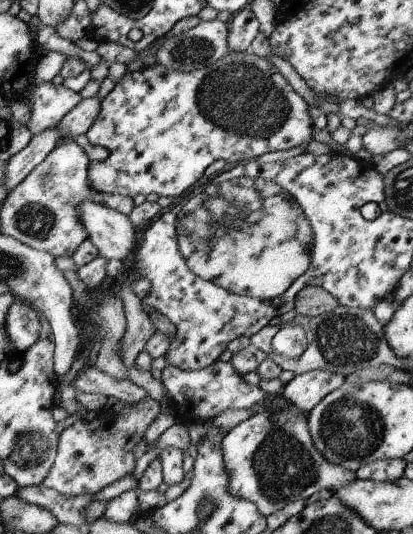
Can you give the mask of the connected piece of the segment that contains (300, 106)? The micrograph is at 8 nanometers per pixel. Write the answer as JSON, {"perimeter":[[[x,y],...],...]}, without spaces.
{"perimeter":[[[244,51],[242,53],[228,52],[223,57],[220,57],[218,61],[210,63],[206,67],[201,66],[188,73],[172,71],[172,69],[166,69],[158,63],[155,67],[146,66],[145,68],[132,71],[132,73],[124,73],[122,78],[116,82],[112,91],[100,101],[98,116],[84,135],[86,135],[86,139],[90,145],[106,149],[108,151],[108,157],[103,161],[89,162],[87,177],[89,178],[91,187],[102,194],[117,194],[132,198],[139,193],[144,196],[155,193],[157,196],[178,197],[192,183],[201,179],[203,172],[214,161],[222,160],[224,163],[232,163],[234,165],[234,163],[243,163],[250,159],[255,159],[265,153],[288,150],[302,144],[308,145],[311,141],[311,127],[313,126],[308,108],[309,106],[304,102],[304,99],[292,90],[292,87],[278,73],[272,63],[268,63],[264,58],[256,57],[250,51]]]}

